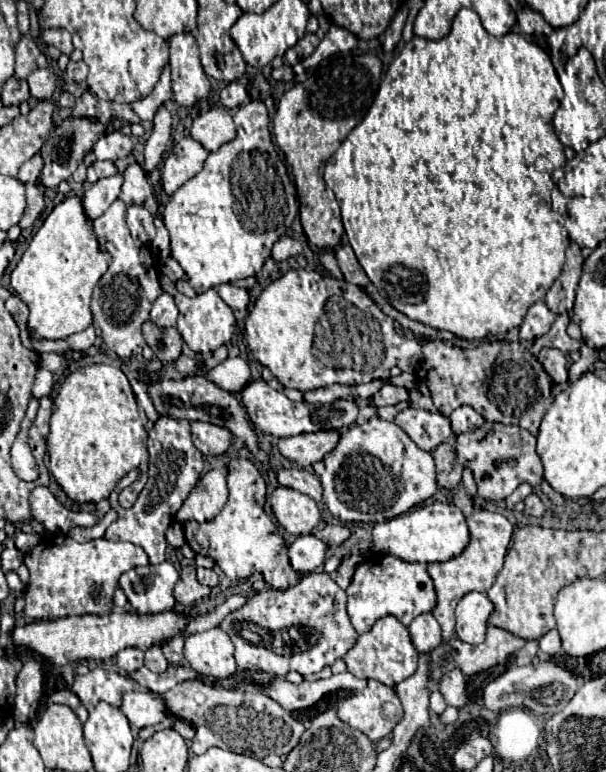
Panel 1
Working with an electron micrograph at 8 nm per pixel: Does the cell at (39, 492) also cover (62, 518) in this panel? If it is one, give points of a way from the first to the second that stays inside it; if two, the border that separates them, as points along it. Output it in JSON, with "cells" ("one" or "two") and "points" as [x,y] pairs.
{"cells":"one","points":[[51,500],[53,515]]}

